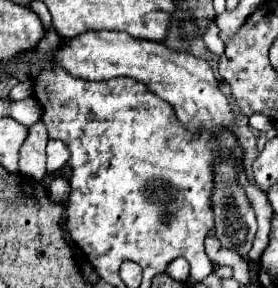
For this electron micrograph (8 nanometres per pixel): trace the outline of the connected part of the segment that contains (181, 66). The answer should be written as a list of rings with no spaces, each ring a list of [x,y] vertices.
[[[83,32],[55,50],[49,60],[59,62],[69,70],[69,74],[83,80],[109,80],[127,76],[143,82],[151,92],[167,100],[175,108],[177,118],[185,124],[185,128],[193,132],[199,130],[197,126],[205,126],[211,132],[217,128],[225,128],[229,132],[235,130],[231,102],[221,94],[209,62],[185,52],[175,52],[161,42],[137,40],[125,32]]]

